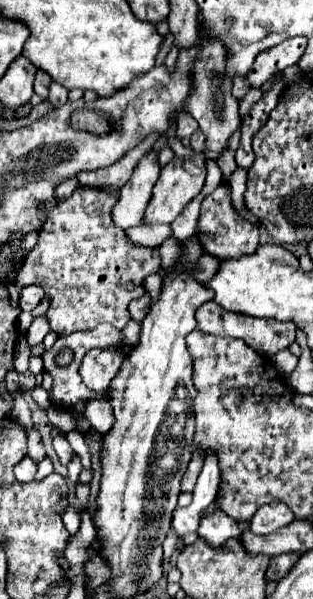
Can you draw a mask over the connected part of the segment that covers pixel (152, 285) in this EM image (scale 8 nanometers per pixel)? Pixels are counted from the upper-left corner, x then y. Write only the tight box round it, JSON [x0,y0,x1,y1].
[144,273,162,299]

